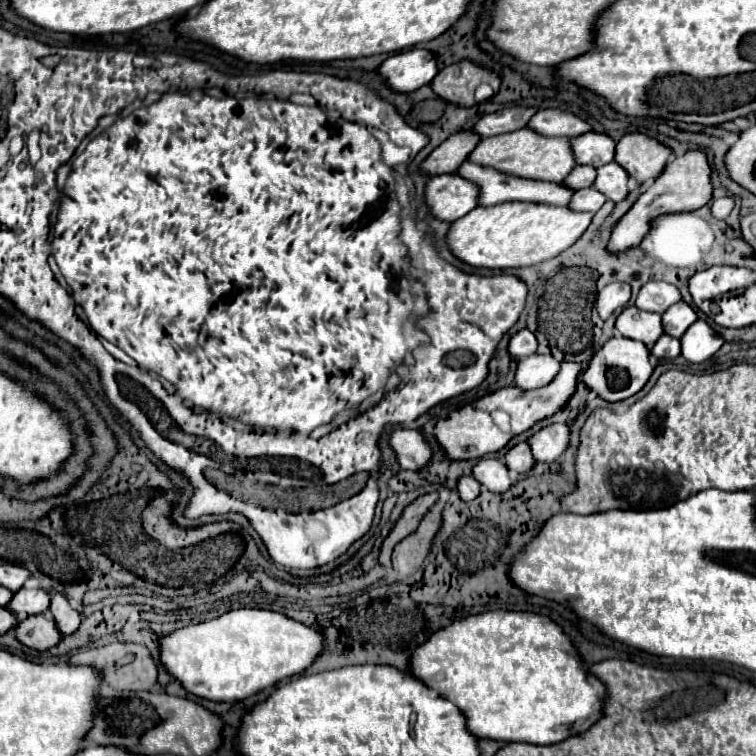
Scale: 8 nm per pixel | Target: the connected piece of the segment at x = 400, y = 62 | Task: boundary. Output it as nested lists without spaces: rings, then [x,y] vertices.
[[[419,47],[391,55],[379,67],[379,75],[385,77],[387,85],[403,93],[411,93],[423,85],[429,85],[437,73],[439,67],[435,55]]]

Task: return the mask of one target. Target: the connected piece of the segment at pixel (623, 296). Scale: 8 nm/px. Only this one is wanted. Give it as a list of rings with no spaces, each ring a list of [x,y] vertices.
[[[621,281],[609,283],[597,295],[597,311],[599,311],[599,317],[601,319],[607,319],[615,309],[625,307],[627,301],[629,301],[629,297],[631,297],[631,287],[627,283],[621,283]]]

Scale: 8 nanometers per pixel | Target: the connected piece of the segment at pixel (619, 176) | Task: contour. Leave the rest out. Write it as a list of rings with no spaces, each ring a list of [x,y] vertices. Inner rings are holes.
[[[615,161],[603,165],[597,169],[597,179],[593,183],[595,189],[599,189],[603,195],[607,195],[611,201],[619,203],[623,199],[627,199],[629,195],[629,173]]]

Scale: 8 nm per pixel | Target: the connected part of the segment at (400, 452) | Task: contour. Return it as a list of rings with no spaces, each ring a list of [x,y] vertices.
[[[411,429],[395,431],[391,435],[391,445],[397,453],[399,465],[409,471],[421,471],[423,467],[427,467],[435,453],[425,435],[421,431],[411,431]]]

